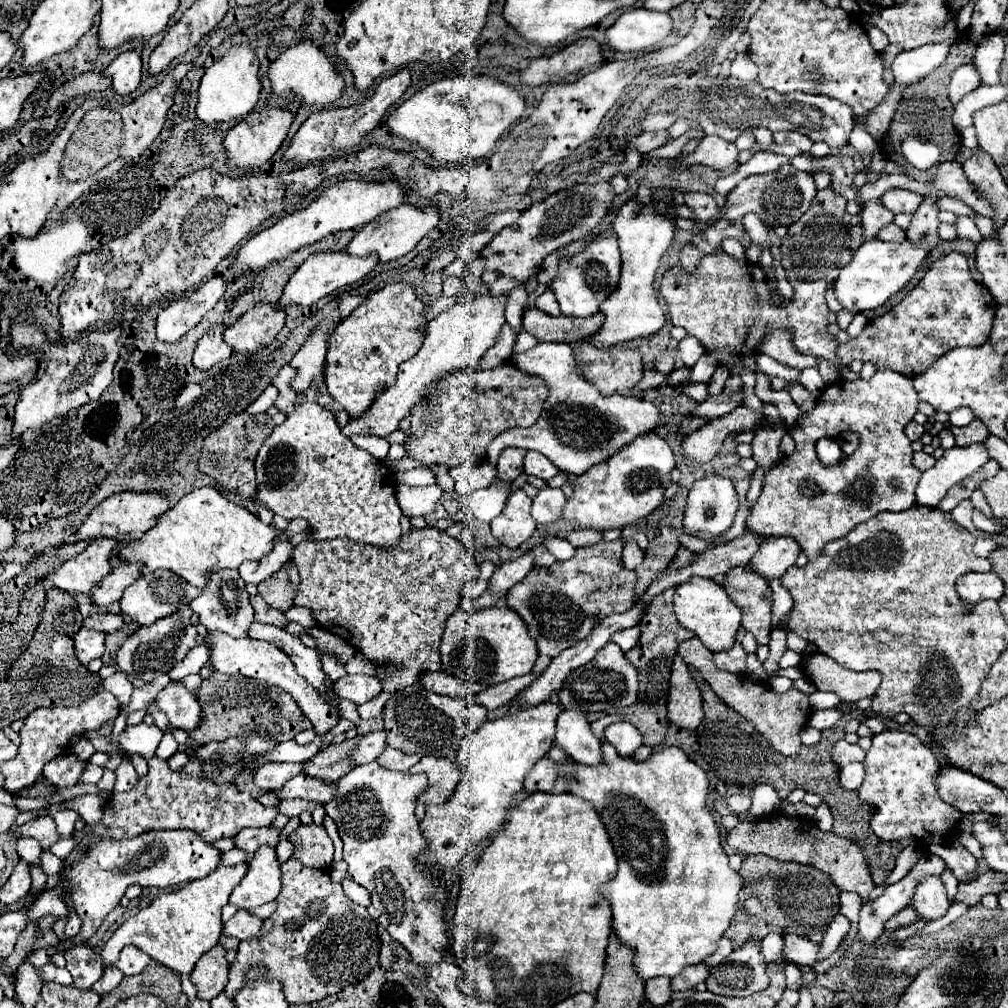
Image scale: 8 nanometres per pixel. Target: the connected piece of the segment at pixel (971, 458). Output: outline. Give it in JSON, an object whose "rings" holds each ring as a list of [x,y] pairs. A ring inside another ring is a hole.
{"rings":[[[971,444],[971,446],[953,446],[949,450],[945,450],[945,454],[937,460],[937,464],[929,470],[923,472],[919,484],[917,484],[917,504],[927,507],[936,507],[945,496],[947,490],[951,486],[955,486],[957,482],[961,482],[963,478],[967,478],[969,474],[973,474],[977,468],[981,468],[985,462],[989,460],[987,448],[983,444]]]}

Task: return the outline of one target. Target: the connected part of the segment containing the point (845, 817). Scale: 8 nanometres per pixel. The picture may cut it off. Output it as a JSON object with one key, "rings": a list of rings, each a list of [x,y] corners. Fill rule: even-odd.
{"rings":[[[691,668],[691,674],[693,674],[695,682],[699,684],[699,688],[703,692],[703,702],[705,702],[705,706],[703,706],[705,720],[697,728],[697,742],[699,742],[701,756],[707,760],[707,764],[711,766],[715,776],[719,780],[723,780],[727,786],[755,788],[759,784],[769,784],[777,790],[781,800],[787,798],[787,794],[795,788],[803,788],[805,792],[821,796],[821,800],[829,806],[829,810],[833,814],[833,820],[835,820],[833,832],[857,842],[865,854],[865,860],[869,862],[873,882],[877,886],[887,886],[885,876],[891,874],[893,862],[905,846],[901,842],[881,842],[873,834],[873,830],[869,826],[871,808],[867,804],[863,804],[855,792],[843,790],[839,786],[839,766],[831,760],[829,752],[825,752],[825,750],[821,752],[821,748],[831,748],[831,732],[845,732],[843,722],[839,722],[837,728],[825,730],[821,736],[821,742],[817,742],[813,746],[801,746],[797,756],[793,756],[793,758],[783,756],[757,732],[757,728],[749,720],[745,720],[741,714],[737,714],[733,708],[729,708],[723,700],[719,700],[717,694],[709,688],[709,684],[701,678],[701,674],[695,668]]]}

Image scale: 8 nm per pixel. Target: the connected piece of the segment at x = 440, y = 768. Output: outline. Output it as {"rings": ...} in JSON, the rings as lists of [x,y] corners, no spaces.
{"rings":[[[423,756],[407,774],[425,774],[427,776],[427,788],[417,798],[417,802],[445,802],[445,798],[455,790],[457,782],[461,780],[461,770],[447,760],[447,758],[433,758]]]}

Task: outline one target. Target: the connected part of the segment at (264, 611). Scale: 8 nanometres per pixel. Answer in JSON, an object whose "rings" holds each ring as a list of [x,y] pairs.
{"rings":[[[253,596],[253,598],[251,598],[251,606],[253,606],[253,610],[255,610],[255,620],[257,620],[257,622],[273,624],[273,626],[279,626],[279,628],[285,628],[285,626],[291,622],[283,612],[269,608],[261,596]]]}

